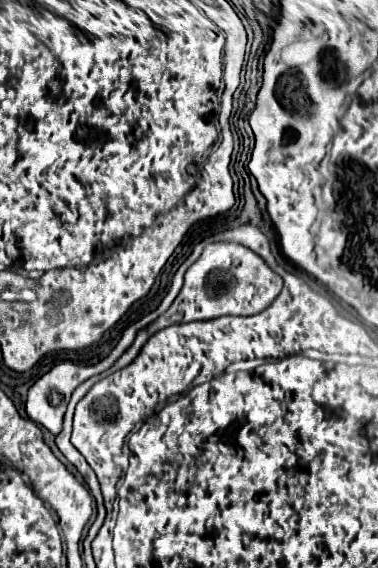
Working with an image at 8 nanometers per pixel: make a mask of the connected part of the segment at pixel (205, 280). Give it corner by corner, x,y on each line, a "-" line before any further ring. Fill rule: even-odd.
216,242
216,244
210,244
204,248
202,256
186,270
184,274
184,286
178,294
178,298
172,302
172,306
164,312
164,316
158,316
152,324
148,324
146,328
142,328
134,340
134,344
116,360
116,364
98,374
98,376
92,376
88,378
80,388
74,390
72,398
70,398
70,404
68,404
68,412
64,416
64,430
56,436
56,446
60,448
60,452
76,466
76,470
84,476
84,480
88,482
90,486
90,492
92,496
96,498
98,502
98,516
104,518
104,506
102,506
102,494
98,490
98,480
92,472
92,468
88,466
88,462
84,460
84,456
70,444
70,432
72,432
72,414
74,414
74,406
76,402
102,378
110,376
112,372
128,366
140,352
140,348
146,344
146,340
150,336
154,336
156,332
160,332
162,328
168,328
172,324
182,324
182,322
194,322
194,320
212,320
212,318
220,318
220,316
252,316
256,312
262,312
264,308
268,308
272,304
272,300
280,294
282,290
282,278
272,272
268,268
268,264
264,264
264,260
260,256
256,256
252,250
240,246
240,244
228,244
228,242

